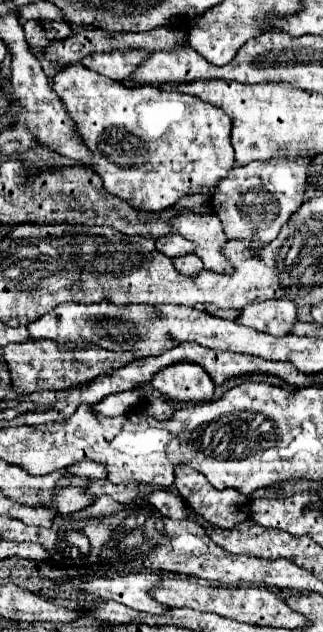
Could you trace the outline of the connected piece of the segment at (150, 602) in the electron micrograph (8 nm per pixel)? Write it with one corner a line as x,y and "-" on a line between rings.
138,572
138,574
120,576
120,578
94,578
94,580
82,582
80,590
86,590
102,600
114,600
118,604
130,606
140,612
164,614
170,608
158,606
158,602
148,594
148,590
152,590
152,586
160,582
162,582
162,576
158,574

